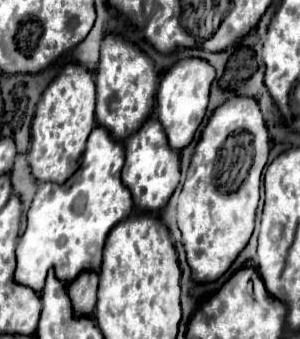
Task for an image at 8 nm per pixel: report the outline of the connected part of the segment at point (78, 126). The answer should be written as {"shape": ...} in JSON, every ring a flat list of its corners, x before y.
{"shape":[[67,63,61,73,49,83,39,99,31,127,31,149,27,159,33,175,39,181,65,183,79,167,79,159,85,151,85,141,95,127,95,83,93,75,79,63]]}

